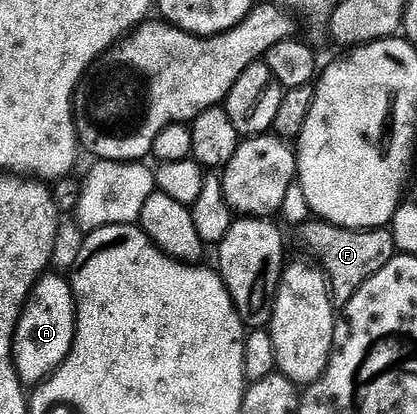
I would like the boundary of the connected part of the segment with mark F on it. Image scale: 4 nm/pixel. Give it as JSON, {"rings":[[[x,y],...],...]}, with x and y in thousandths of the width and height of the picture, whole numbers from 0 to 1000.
{"rings":[[[746,531],[727,556],[727,575],[739,599],[755,611],[755,628],[775,659],[784,664],[794,727],[813,744],[830,739],[832,727],[861,703],[866,686],[914,657],[914,647],[923,647],[923,638],[933,638],[952,614],[947,568],[928,551],[830,556],[825,546],[803,546],[796,536]]]}

